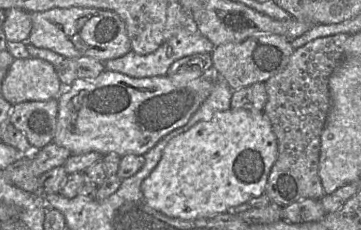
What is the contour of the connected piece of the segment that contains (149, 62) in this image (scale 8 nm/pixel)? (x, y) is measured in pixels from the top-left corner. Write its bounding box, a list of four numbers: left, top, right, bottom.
[104,26,215,78]

